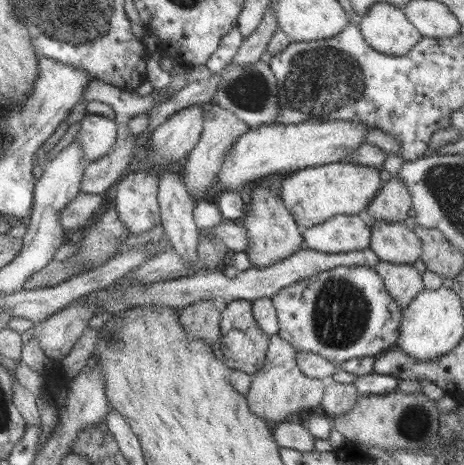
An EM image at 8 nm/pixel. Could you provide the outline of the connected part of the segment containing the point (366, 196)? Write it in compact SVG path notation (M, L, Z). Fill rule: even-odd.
M343 161L307 167L290 173L281 181L280 199L300 229L325 223L331 216L358 215L364 211L381 187L380 169Z

